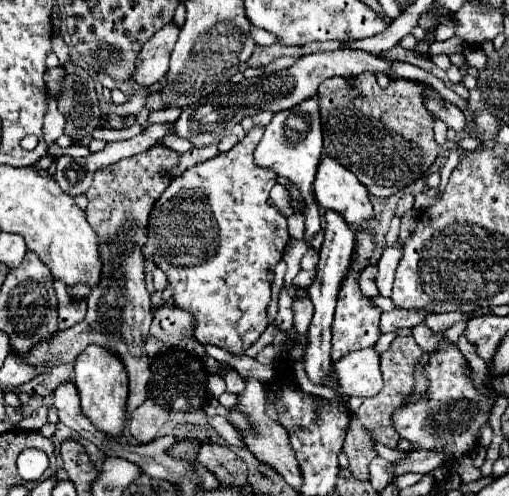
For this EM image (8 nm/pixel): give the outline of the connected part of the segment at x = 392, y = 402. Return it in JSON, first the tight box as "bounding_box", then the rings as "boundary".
{"bounding_box":[344,335,422,479],"boundary":[[[412,335],[408,337],[396,337],[390,345],[388,351],[384,351],[380,355],[380,365],[382,365],[382,377],[384,377],[384,387],[378,395],[364,399],[364,403],[360,405],[360,409],[356,411],[354,421],[350,421],[346,439],[344,439],[344,453],[348,455],[350,461],[350,471],[354,473],[354,477],[358,479],[368,479],[368,465],[370,461],[376,457],[376,451],[372,447],[372,435],[382,441],[386,447],[396,449],[400,437],[396,433],[396,429],[390,425],[390,415],[400,407],[402,399],[412,391],[412,383],[414,383],[414,365],[420,361],[422,357],[422,349],[420,345],[414,341]]]}

